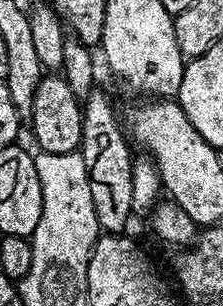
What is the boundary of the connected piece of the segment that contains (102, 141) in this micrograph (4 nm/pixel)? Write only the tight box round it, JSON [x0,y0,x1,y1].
[80,86,134,234]

